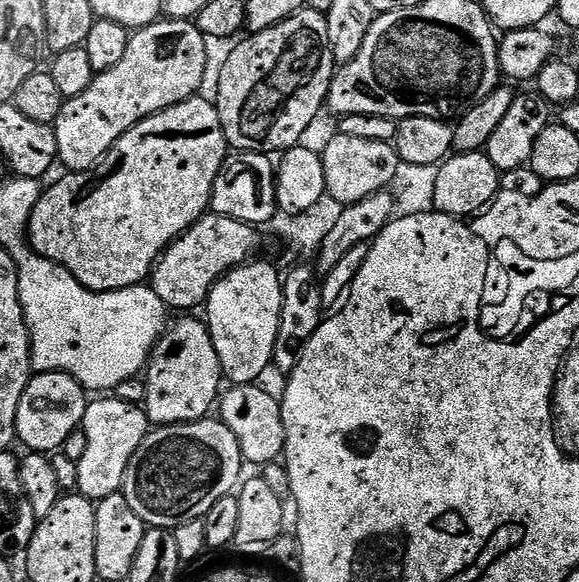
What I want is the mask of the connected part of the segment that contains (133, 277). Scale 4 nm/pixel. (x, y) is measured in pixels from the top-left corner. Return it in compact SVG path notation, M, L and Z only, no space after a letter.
M205 95L189 96L184 102L180 102L171 108L165 108L163 112L152 114L144 118L132 130L115 142L112 150L102 159L102 163L97 168L88 172L67 171L66 176L62 176L54 185L47 187L43 191L40 202L32 210L32 216L28 225L28 239L36 254L64 266L88 290L93 292L111 292L112 290L124 290L137 284L149 281L154 265L158 263L158 257L165 252L168 245L178 236L182 236L191 228L200 217L207 215L210 206L210 195L212 186L220 174L222 164L228 155L228 145L226 135L220 126L220 114L213 99L205 100Z

